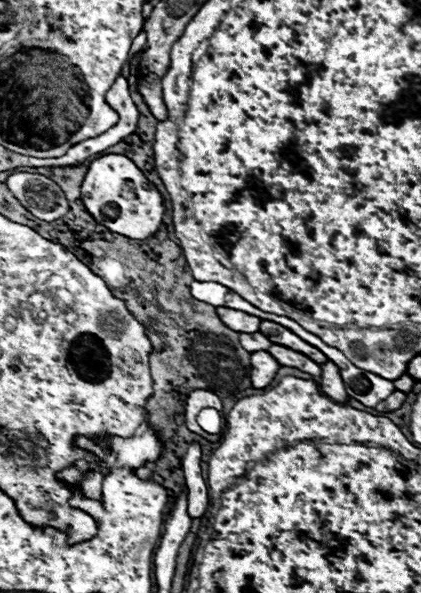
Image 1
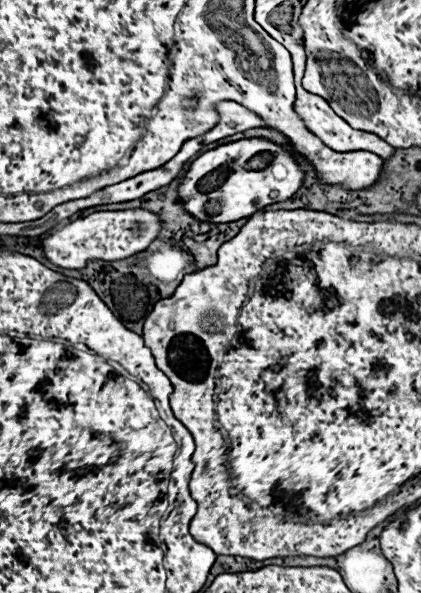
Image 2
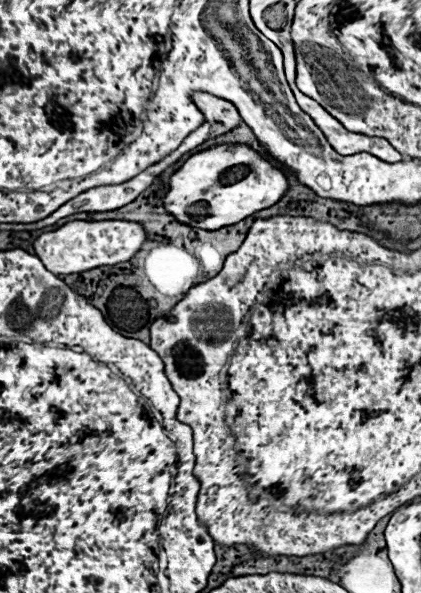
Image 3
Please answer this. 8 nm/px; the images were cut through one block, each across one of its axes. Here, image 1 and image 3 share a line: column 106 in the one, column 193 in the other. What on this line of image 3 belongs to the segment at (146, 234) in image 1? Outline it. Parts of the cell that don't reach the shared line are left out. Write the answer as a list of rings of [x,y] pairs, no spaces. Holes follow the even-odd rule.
[[[222,144],[198,154],[192,154],[182,168],[178,168],[170,176],[168,192],[164,196],[164,206],[170,216],[174,216],[176,222],[186,224],[190,228],[202,228],[202,230],[218,230],[224,226],[238,224],[240,220],[270,208],[276,204],[288,188],[286,176],[274,168],[268,160],[264,160],[258,152],[254,152],[248,146],[242,144]],[[234,166],[248,166],[248,174],[228,186],[220,184],[220,174]]]

